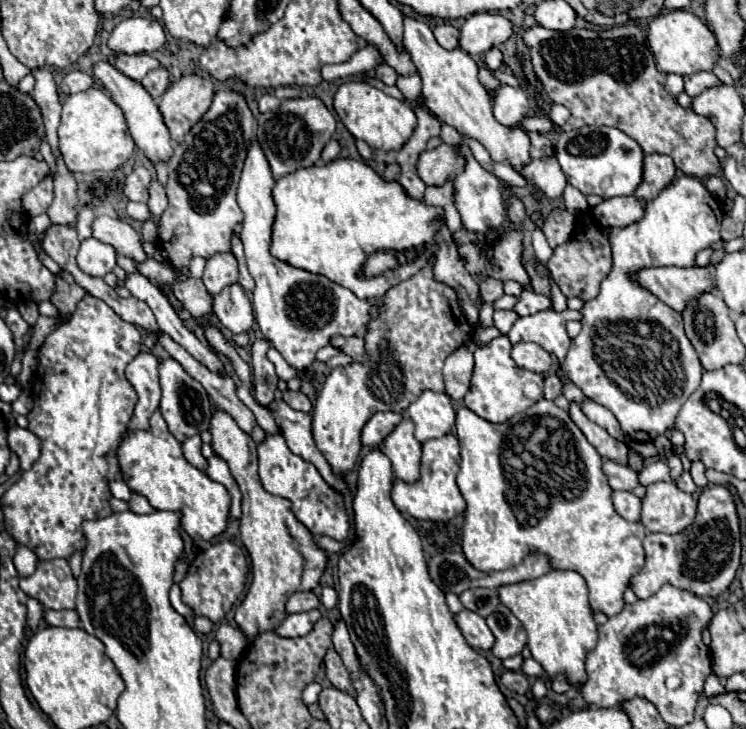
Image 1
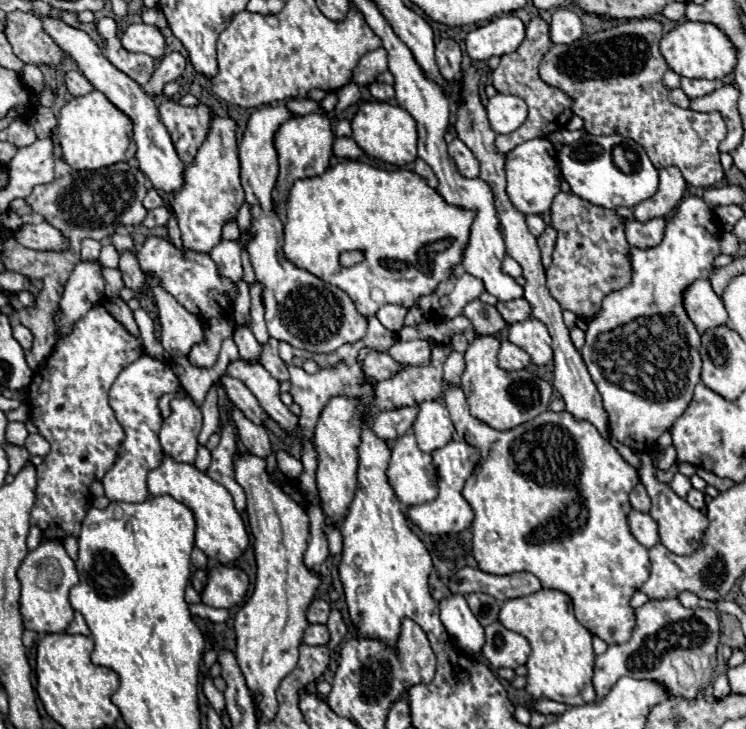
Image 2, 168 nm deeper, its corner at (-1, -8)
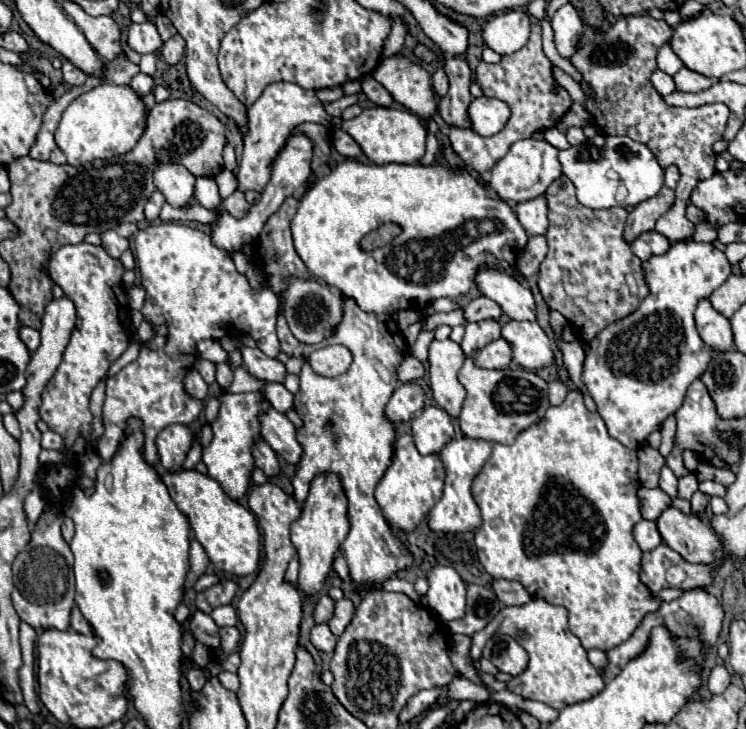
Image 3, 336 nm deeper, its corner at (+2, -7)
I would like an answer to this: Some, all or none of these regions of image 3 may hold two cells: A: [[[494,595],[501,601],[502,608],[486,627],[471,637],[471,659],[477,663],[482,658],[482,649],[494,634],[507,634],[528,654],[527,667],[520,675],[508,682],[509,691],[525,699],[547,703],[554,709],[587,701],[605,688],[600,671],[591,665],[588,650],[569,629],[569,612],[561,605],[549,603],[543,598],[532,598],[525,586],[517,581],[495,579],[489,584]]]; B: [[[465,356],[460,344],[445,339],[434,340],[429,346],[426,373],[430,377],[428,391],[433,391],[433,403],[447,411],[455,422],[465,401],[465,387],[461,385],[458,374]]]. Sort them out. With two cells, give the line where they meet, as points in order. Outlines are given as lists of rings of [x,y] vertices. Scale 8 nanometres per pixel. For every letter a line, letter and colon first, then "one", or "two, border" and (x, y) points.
A: two, border (532, 598), (521, 604), (502, 606)
B: one

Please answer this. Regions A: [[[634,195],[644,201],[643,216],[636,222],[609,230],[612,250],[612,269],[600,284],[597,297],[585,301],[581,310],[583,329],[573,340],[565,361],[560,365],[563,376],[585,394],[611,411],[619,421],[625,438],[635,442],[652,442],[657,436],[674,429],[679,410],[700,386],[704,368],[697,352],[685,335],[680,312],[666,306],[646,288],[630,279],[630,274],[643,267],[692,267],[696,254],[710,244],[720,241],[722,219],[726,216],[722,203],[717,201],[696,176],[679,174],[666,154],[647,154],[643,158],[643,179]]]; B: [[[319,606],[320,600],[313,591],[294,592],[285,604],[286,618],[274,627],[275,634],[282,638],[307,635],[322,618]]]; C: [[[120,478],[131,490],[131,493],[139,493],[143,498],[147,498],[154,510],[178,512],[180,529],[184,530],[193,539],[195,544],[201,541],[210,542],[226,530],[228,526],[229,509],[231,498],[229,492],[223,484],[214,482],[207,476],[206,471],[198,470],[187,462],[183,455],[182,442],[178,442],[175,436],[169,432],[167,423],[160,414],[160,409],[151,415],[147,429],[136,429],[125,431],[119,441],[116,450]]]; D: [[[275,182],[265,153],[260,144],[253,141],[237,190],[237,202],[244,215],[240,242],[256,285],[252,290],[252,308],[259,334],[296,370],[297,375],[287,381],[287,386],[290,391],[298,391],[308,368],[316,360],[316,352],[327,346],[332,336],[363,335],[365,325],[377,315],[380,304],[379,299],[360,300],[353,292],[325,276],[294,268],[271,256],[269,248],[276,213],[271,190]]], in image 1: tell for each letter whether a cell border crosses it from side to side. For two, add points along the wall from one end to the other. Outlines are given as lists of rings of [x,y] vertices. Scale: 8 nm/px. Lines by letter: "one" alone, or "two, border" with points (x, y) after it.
A: two, border (678, 173), (654, 197), (644, 201)
B: two, border (317, 609), (314, 608), (286, 615)
C: one
D: one

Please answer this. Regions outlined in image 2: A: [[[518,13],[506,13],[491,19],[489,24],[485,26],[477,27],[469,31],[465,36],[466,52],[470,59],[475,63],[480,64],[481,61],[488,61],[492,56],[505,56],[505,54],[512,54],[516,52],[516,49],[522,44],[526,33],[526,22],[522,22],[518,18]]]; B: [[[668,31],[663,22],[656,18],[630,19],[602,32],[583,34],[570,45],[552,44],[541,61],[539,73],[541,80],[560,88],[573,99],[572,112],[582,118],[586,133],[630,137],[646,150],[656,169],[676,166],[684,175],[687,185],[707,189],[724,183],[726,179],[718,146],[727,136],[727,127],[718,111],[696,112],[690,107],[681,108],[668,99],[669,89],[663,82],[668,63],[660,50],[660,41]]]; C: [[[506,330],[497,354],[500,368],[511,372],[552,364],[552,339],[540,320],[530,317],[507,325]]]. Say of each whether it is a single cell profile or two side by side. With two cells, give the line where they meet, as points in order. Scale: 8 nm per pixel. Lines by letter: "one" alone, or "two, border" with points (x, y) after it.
A: one
B: one
C: two, border (505, 338), (517, 345), (528, 356), (532, 367)

